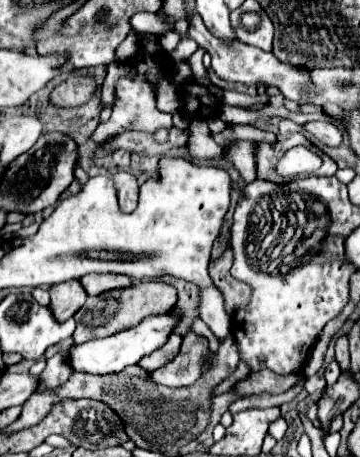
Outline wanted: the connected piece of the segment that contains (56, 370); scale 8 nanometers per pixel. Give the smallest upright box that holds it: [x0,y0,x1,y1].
[38,351,70,391]

